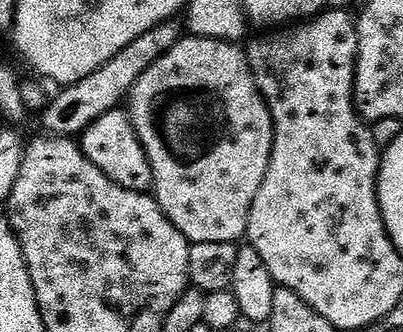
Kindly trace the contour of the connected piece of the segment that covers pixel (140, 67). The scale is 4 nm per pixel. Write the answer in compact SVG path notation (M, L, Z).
M166 22L147 30L147 34L135 38L131 46L123 46L123 50L119 50L119 54L115 54L111 62L99 66L95 74L87 74L87 78L62 87L58 91L61 93L58 96L54 95L44 112L40 113L39 120L45 127L42 129L55 136L80 137L85 128L91 126L91 122L103 118L103 114L107 114L113 108L121 108L135 82L139 82L139 78L143 78L147 69L159 62L159 58L163 58L163 54L167 54L167 50L171 50L171 46L178 44L182 38L183 28L177 22Z

